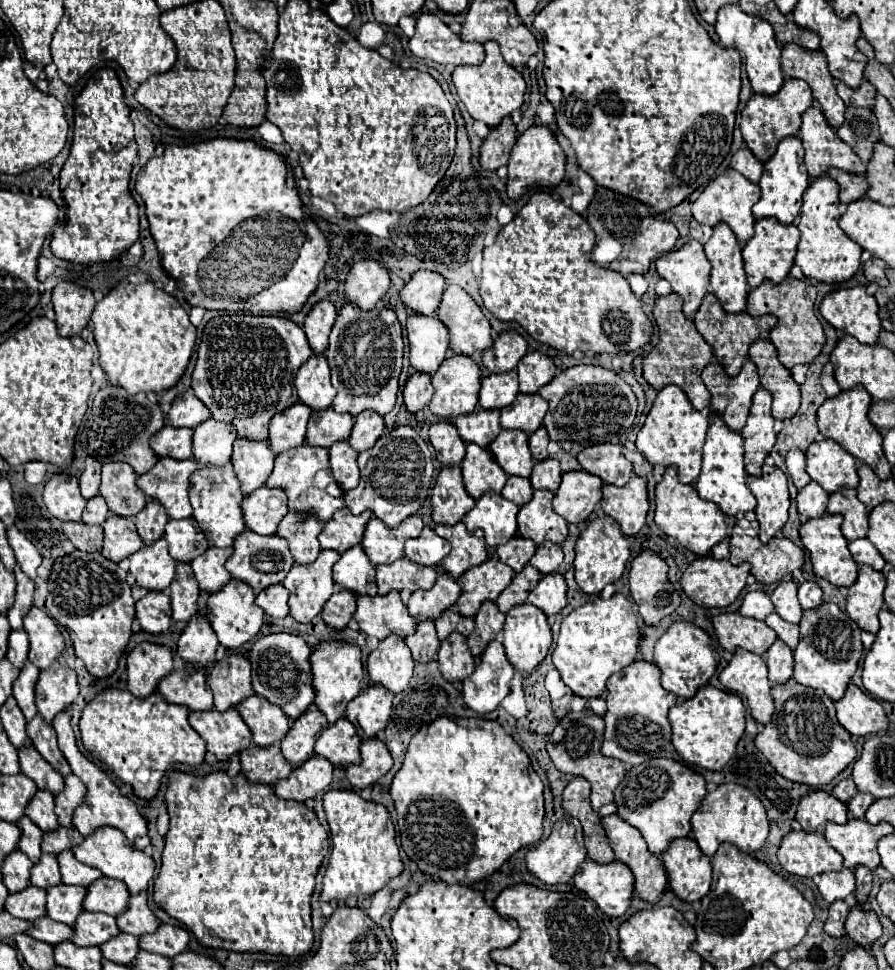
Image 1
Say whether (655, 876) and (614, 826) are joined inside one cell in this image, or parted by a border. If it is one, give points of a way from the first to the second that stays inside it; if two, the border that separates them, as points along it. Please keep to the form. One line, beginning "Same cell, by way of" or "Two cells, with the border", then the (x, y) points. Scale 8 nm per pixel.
Same cell, by way of (647, 868)

